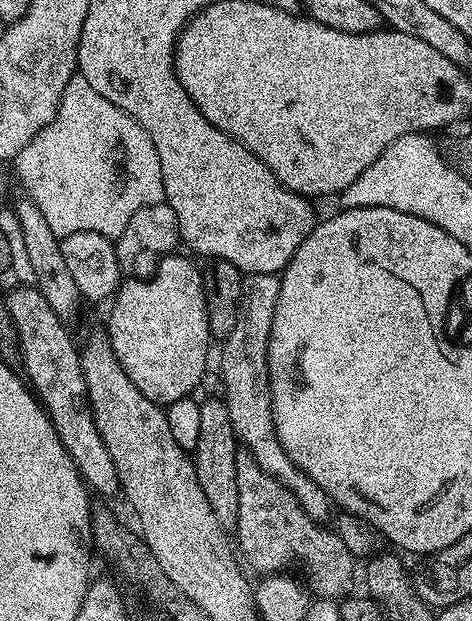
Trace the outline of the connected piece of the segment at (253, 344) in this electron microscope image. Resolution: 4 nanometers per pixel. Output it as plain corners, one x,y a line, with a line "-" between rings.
247,274
242,277
239,316
235,320
231,336
223,339
222,346
225,347
221,350
221,382
225,385
223,397
227,412
231,412
231,424
240,445
253,455
259,468
263,468
267,476
275,476
279,484
292,490
310,517
321,522
331,509
330,500
317,482
298,468
295,460
291,460
289,451
283,448
279,440
273,419
267,348
271,336
271,320
275,318
275,300
279,300
280,287
280,277
275,274

